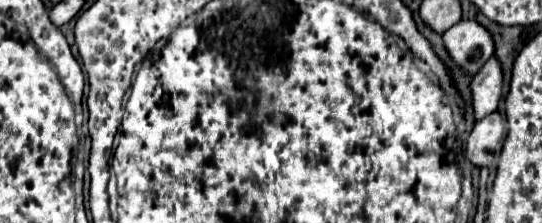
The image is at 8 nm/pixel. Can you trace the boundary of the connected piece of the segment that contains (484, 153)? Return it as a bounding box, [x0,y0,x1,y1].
[465,112,507,168]

